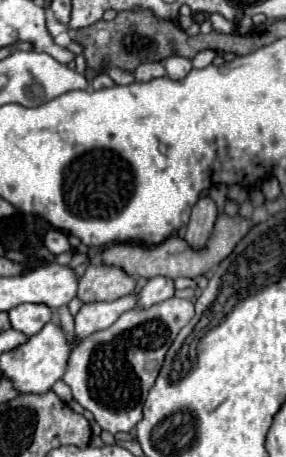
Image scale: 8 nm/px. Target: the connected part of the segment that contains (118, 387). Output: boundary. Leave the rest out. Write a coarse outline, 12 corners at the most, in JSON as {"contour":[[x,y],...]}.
{"contour":[[176,296],[76,344],[62,380],[130,432],[192,318]]}

